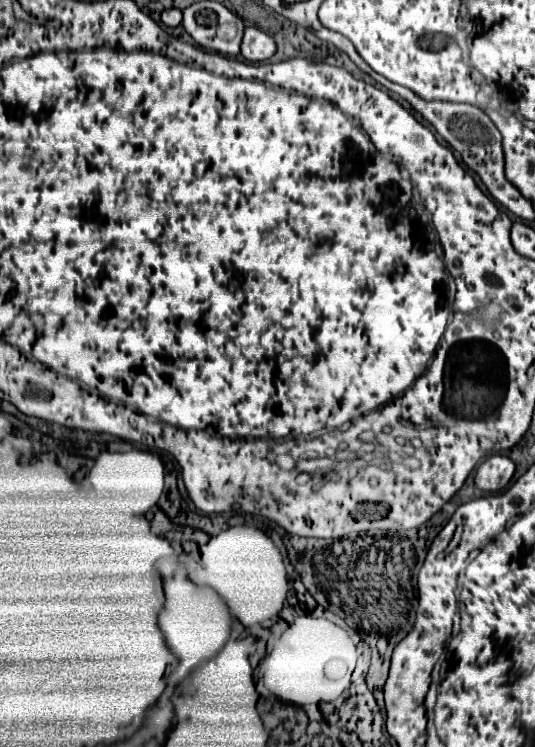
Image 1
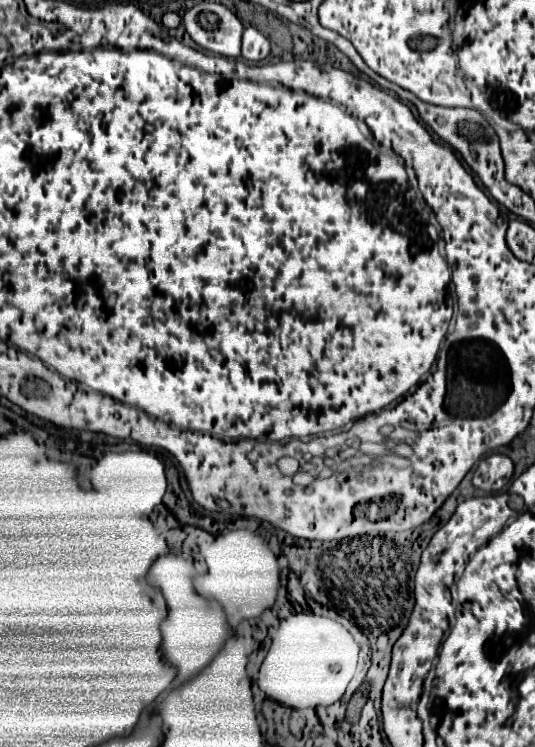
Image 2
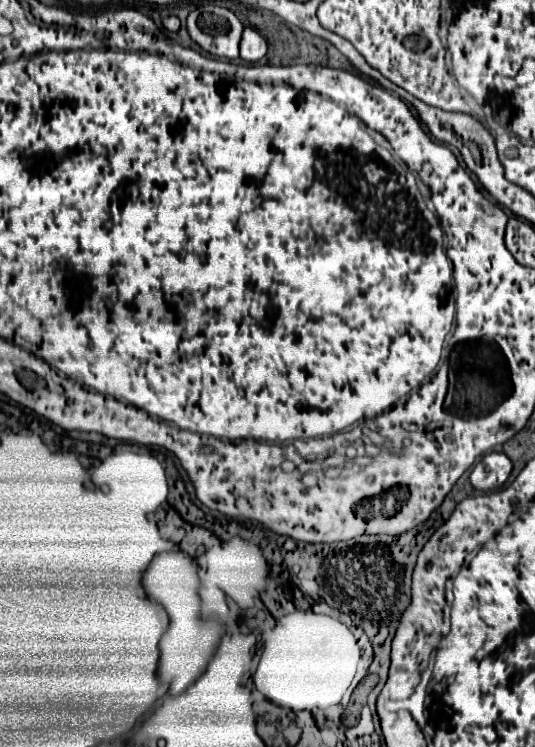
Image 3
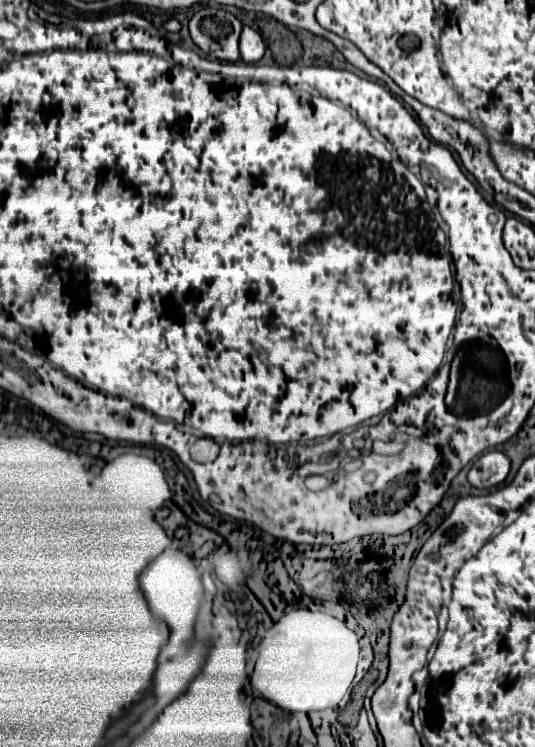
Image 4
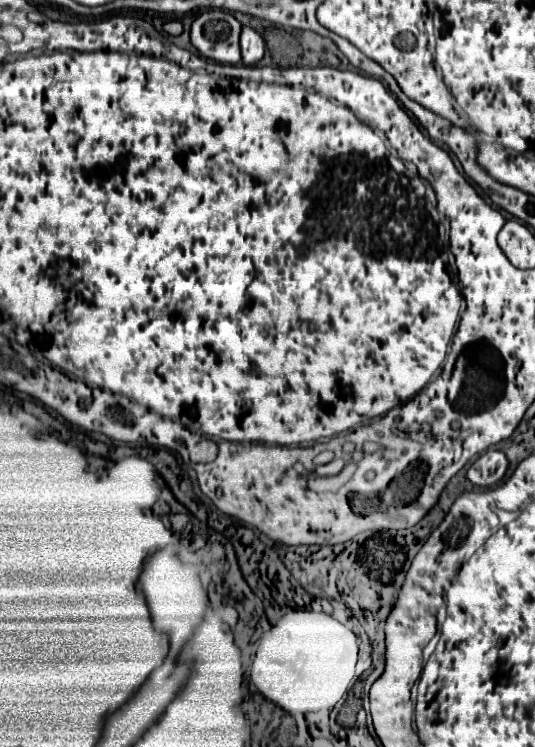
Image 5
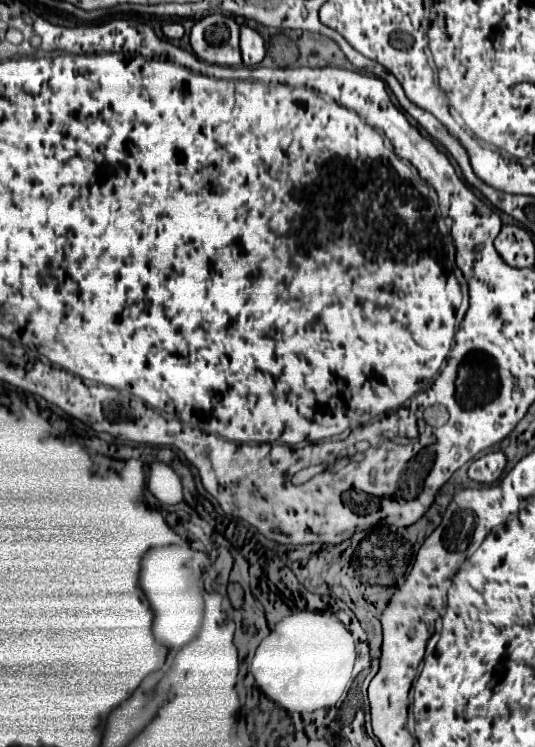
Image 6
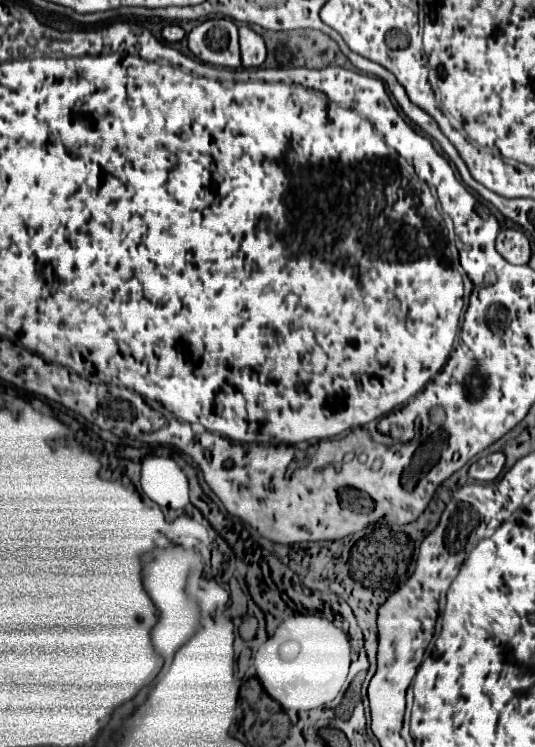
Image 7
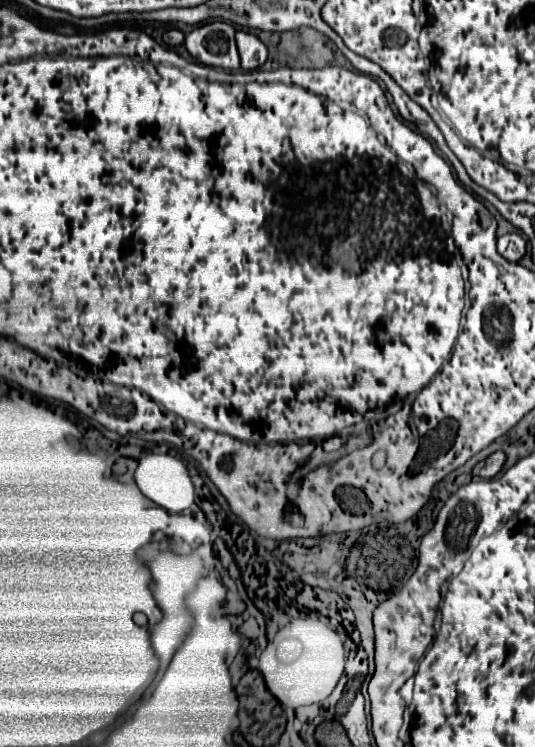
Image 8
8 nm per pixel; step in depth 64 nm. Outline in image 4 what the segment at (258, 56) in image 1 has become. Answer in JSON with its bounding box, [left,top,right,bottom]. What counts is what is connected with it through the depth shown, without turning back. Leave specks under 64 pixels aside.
[240,26,266,64]

